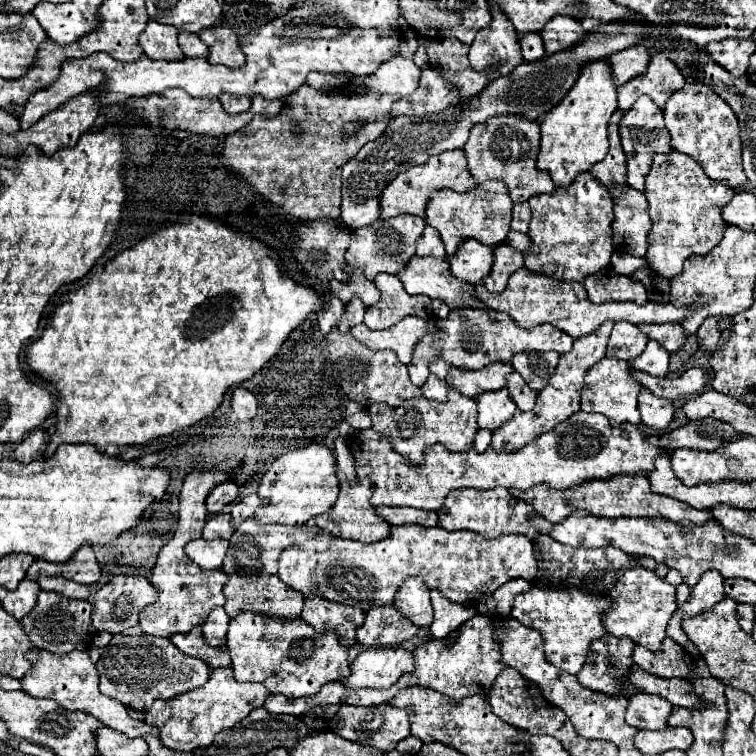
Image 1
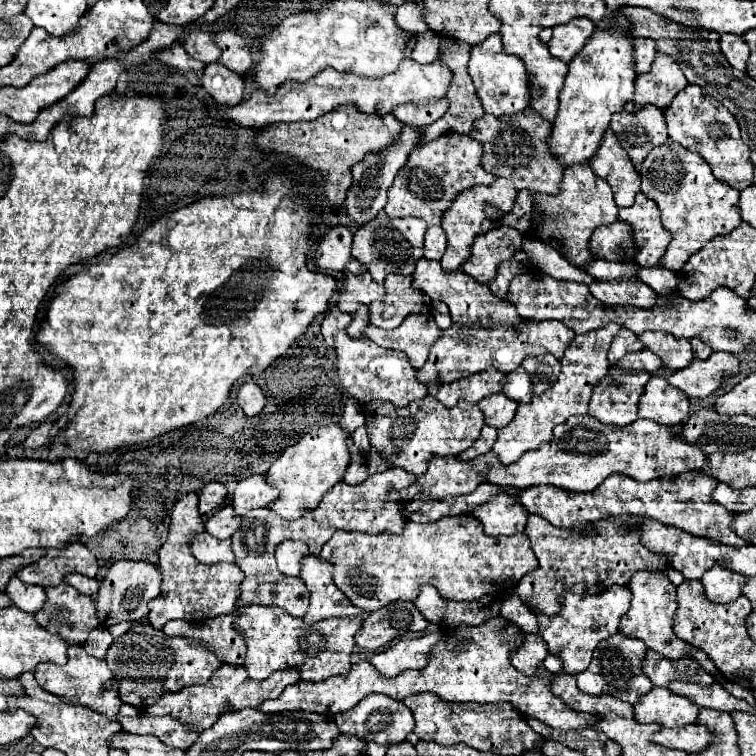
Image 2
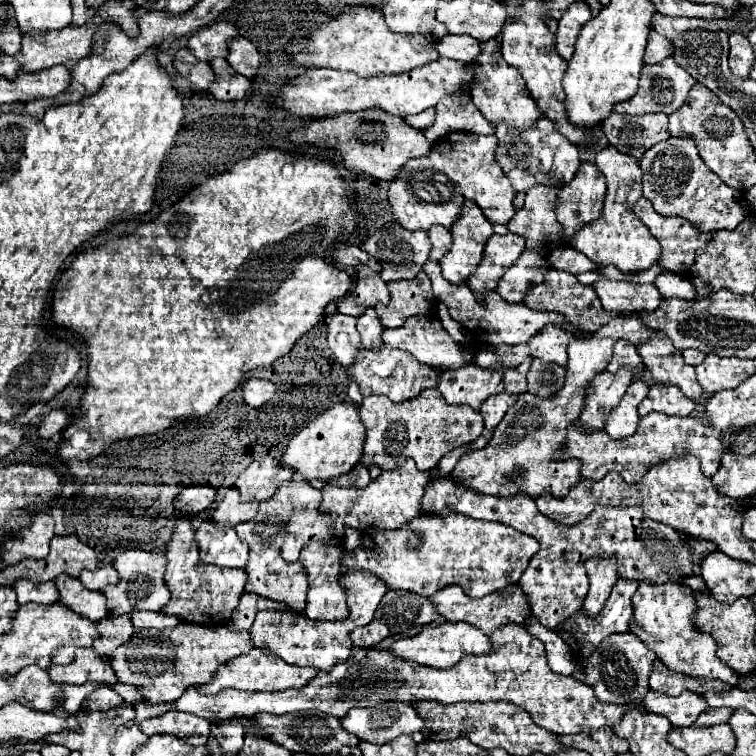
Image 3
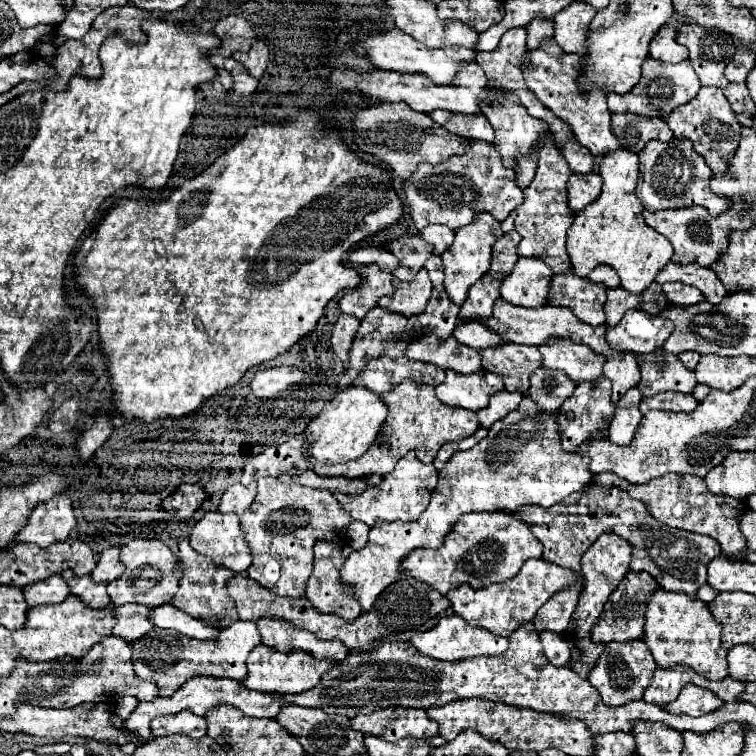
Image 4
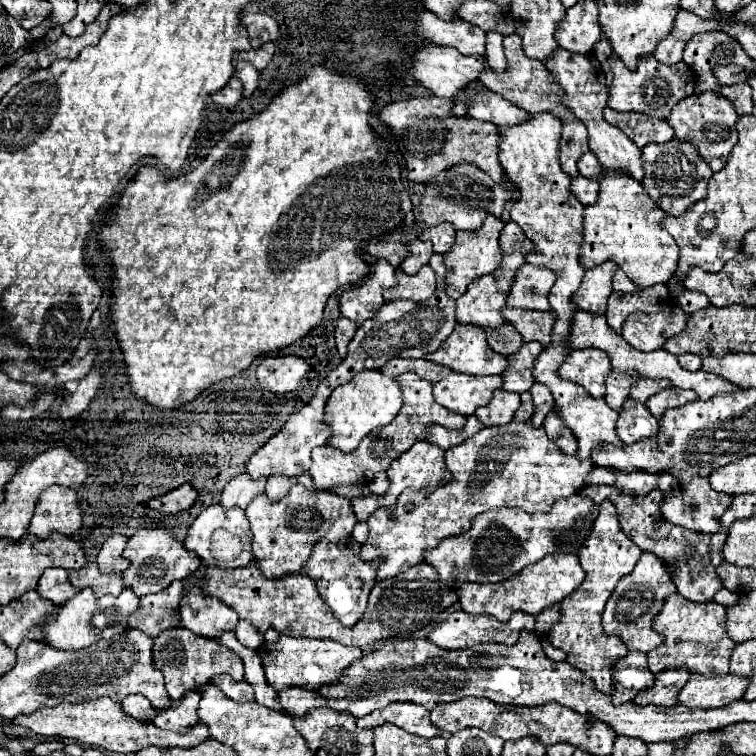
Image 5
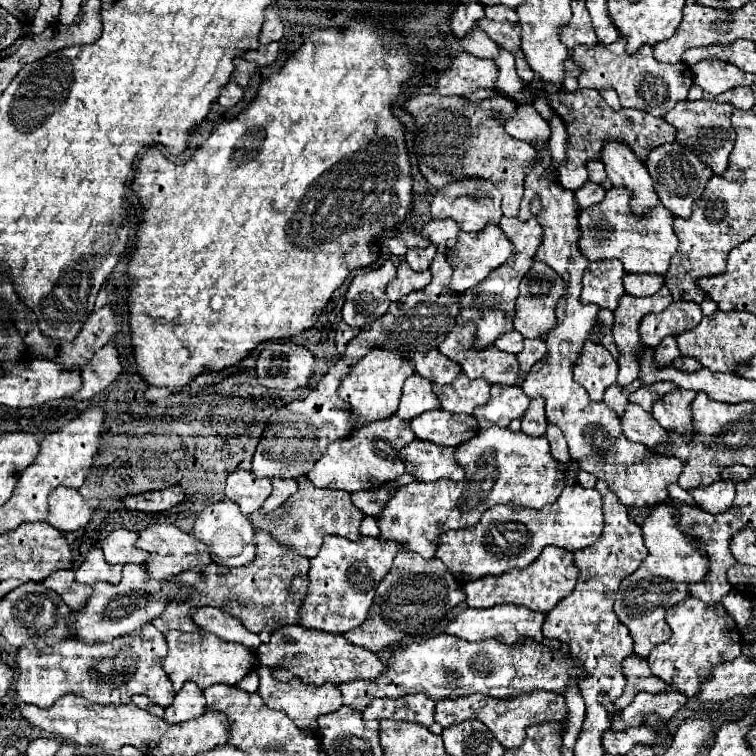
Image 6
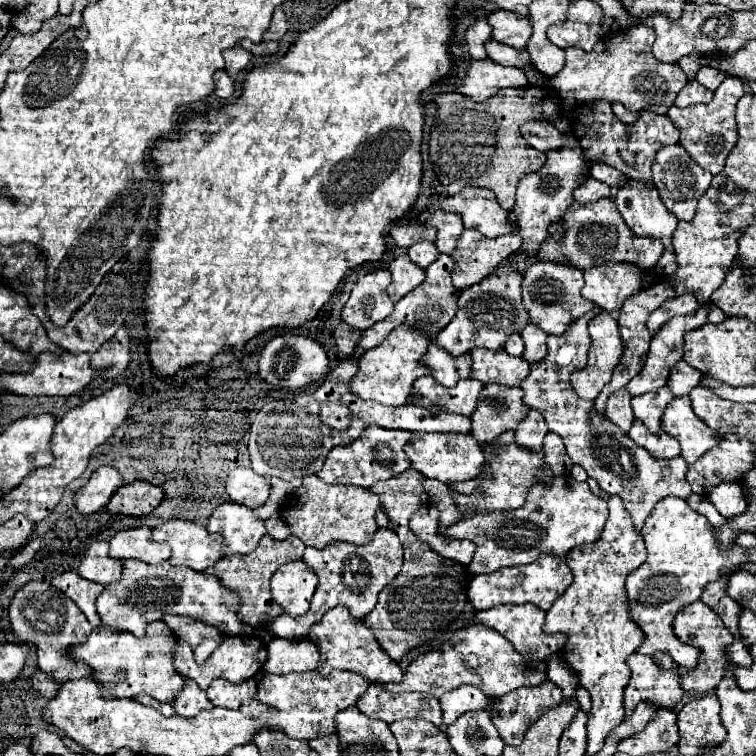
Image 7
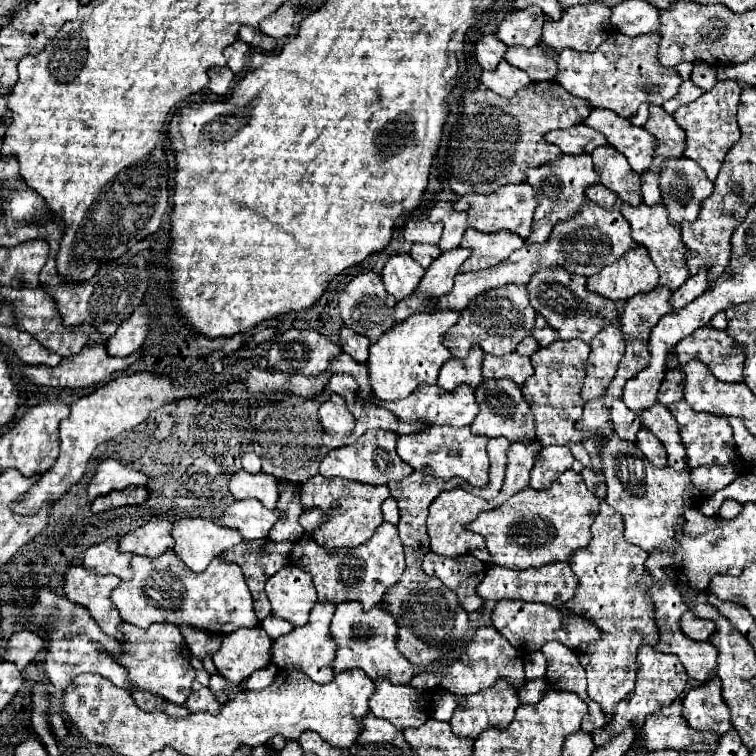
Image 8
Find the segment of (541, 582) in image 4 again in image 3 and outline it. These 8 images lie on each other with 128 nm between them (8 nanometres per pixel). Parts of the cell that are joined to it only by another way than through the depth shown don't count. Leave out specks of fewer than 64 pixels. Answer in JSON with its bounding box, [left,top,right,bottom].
[430,586,530,634]

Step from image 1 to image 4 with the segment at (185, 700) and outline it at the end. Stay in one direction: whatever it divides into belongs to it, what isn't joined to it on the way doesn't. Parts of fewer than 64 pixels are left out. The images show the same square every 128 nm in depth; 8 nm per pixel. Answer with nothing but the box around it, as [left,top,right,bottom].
[242,644,336,694]

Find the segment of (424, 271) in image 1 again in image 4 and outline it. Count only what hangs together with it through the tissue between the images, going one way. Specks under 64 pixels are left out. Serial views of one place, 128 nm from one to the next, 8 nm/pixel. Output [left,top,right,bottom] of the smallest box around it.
[480,298,620,358]

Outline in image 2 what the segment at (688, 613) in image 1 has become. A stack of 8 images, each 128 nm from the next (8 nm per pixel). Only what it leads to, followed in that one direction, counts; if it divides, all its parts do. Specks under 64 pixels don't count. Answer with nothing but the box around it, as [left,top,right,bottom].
[700,564,744,602]

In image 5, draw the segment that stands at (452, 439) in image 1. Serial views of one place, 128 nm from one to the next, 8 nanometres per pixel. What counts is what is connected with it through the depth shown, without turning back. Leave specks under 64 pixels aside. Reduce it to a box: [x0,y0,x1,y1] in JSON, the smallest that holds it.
[310,372,466,488]

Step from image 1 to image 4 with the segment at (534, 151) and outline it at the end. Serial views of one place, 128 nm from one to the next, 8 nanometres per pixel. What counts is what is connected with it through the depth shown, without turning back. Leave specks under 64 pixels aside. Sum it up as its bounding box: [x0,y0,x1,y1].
[516,138,594,190]

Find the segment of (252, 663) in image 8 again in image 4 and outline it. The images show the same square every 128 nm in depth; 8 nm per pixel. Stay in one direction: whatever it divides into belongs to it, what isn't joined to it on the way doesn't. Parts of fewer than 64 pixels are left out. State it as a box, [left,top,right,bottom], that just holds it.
[132,622,260,696]

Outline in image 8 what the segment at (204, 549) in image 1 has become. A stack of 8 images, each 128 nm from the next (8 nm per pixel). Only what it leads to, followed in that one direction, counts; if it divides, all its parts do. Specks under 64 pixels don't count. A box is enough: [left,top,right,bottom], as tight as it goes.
[218,500,280,542]

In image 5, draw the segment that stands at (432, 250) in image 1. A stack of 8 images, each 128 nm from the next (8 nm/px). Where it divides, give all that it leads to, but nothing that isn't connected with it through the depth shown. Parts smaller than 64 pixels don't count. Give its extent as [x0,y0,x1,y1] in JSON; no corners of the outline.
[420,222,454,254]

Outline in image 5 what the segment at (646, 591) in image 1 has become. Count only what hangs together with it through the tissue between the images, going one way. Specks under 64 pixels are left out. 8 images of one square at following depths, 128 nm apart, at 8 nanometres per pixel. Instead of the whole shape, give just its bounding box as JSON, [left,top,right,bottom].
[648,594,734,676]

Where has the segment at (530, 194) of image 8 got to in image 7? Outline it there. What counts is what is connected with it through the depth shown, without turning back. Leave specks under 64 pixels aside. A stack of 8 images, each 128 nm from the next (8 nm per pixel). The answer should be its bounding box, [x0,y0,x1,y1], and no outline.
[442,186,516,238]

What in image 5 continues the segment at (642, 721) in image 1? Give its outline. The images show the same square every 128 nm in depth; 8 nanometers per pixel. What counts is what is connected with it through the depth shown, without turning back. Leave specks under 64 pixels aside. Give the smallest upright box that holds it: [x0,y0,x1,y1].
[678,676,748,708]

